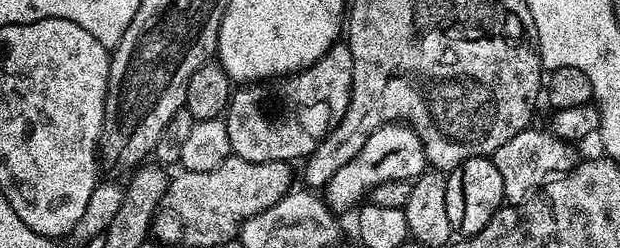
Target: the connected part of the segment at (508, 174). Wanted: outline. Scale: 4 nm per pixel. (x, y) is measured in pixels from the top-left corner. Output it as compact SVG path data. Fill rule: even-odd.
M526 129L515 133L511 141L499 145L499 149L491 156L495 169L499 169L499 177L503 177L506 204L516 205L525 202L530 195L540 191L548 183L573 170L579 162L576 151L578 148L574 144L560 139L552 130L533 130Z

